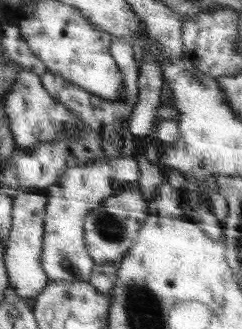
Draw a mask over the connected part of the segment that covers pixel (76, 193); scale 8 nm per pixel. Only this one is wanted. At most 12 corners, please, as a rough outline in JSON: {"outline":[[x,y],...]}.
{"outline":[[136,159],[84,162],[47,197],[41,264],[49,281],[87,282],[97,264],[86,214],[135,182]]}

